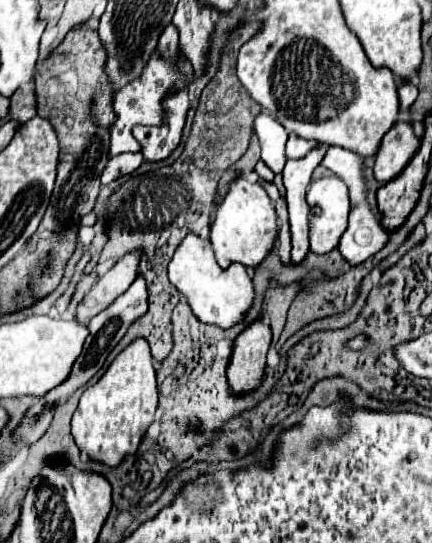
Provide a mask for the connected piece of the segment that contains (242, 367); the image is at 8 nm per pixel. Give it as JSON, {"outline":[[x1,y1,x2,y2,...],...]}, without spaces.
{"outline":[[256,318,234,340,232,360,228,366,228,382,236,394,250,392,260,384,266,368,266,352,270,346,272,330,264,318]]}

